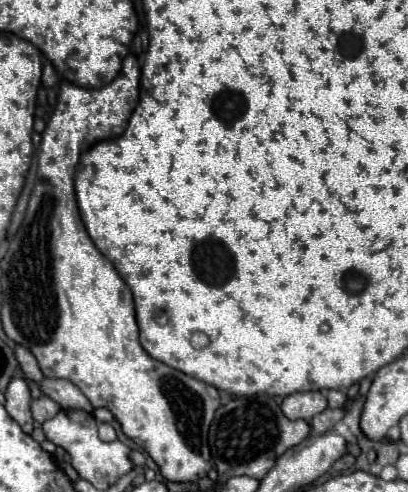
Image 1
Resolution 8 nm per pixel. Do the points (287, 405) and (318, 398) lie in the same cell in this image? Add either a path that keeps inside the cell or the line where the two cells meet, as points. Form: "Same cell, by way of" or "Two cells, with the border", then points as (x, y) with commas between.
Same cell, by way of (296, 402), (312, 405)

